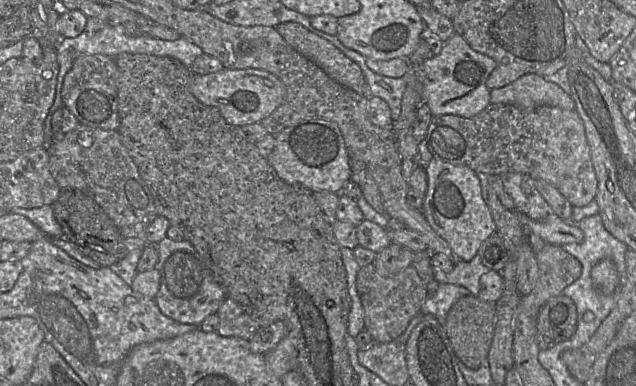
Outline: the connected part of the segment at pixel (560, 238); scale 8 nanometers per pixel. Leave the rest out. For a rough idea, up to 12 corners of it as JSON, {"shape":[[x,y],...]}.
{"shape":[[518,211],[528,232],[546,243],[581,243],[577,224],[551,214],[543,221]]}

